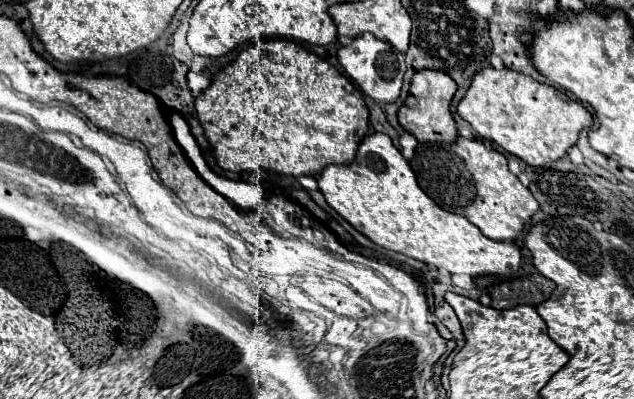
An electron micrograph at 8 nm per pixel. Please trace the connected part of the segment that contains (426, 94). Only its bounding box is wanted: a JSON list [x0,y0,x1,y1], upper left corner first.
[399,70,459,142]

